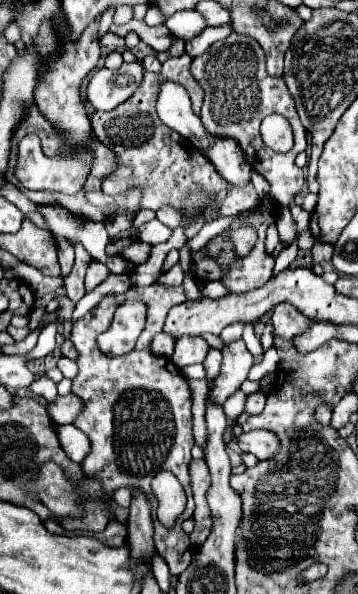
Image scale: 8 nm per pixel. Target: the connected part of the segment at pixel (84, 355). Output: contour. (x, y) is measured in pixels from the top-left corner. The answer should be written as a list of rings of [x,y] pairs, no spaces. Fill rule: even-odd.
[[[148,286],[148,288],[132,288],[120,296],[106,296],[92,312],[88,312],[84,318],[72,324],[70,340],[74,342],[78,350],[78,376],[72,380],[72,392],[84,402],[82,414],[74,420],[74,426],[80,428],[90,438],[90,454],[82,462],[82,470],[86,478],[94,478],[102,484],[102,490],[106,498],[102,502],[108,502],[112,498],[114,490],[120,486],[140,489],[150,502],[152,508],[152,520],[154,526],[154,540],[158,554],[166,560],[170,566],[170,574],[178,576],[182,570],[188,568],[192,560],[192,550],[186,538],[186,532],[181,524],[187,518],[191,518],[195,509],[193,494],[188,478],[188,464],[192,460],[192,390],[188,386],[188,380],[178,372],[174,364],[170,364],[168,358],[160,356],[156,358],[150,352],[152,338],[164,328],[164,318],[168,310],[174,304],[184,302],[184,290],[182,288],[166,288],[166,286]],[[124,300],[142,300],[148,308],[146,316],[146,328],[142,330],[136,348],[122,356],[108,356],[104,354],[96,338],[104,334],[110,328],[110,322],[114,318],[114,310]],[[168,470],[172,472],[187,495],[187,506],[177,518],[172,528],[166,528],[158,522],[156,510],[158,504],[152,494],[151,480],[156,472]]]

